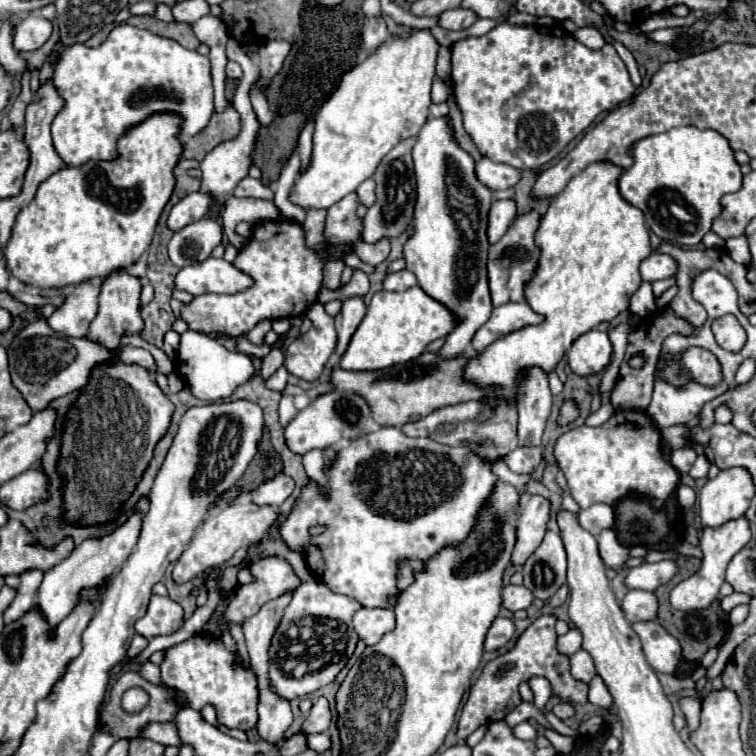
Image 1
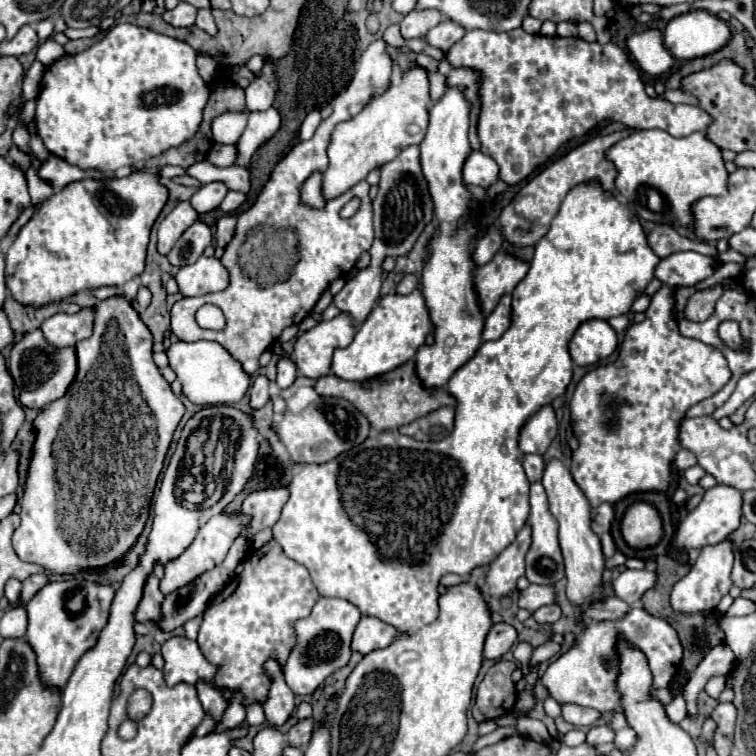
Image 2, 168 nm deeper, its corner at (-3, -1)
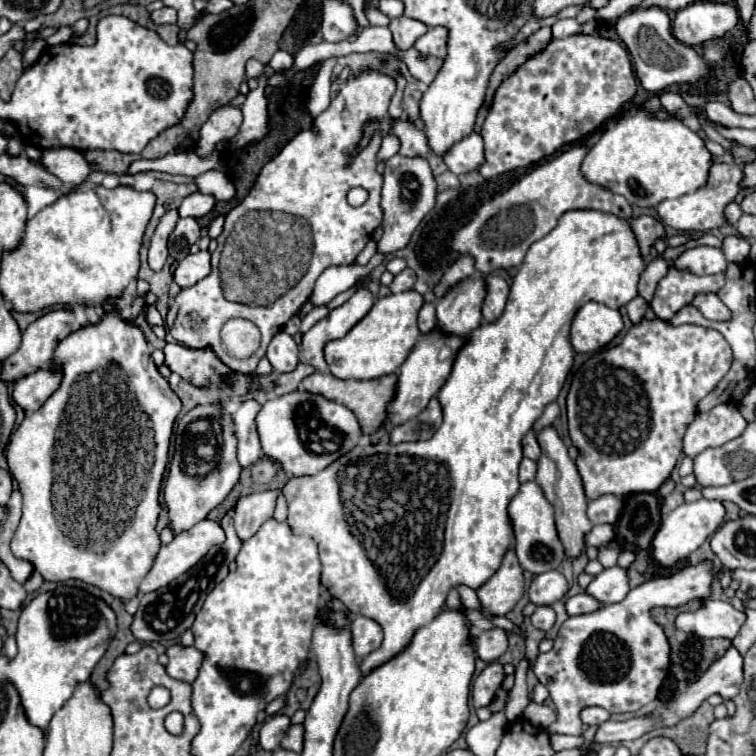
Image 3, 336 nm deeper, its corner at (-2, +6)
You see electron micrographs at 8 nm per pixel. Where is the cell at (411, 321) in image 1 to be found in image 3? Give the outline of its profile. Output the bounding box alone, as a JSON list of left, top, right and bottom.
[325,289,423,379]

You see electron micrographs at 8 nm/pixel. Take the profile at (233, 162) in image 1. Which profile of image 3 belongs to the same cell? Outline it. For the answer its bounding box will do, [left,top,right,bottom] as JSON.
[179,191,215,217]

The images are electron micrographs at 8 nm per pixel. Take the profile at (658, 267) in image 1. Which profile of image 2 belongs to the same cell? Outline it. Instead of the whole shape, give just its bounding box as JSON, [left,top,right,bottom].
[654,252,718,288]

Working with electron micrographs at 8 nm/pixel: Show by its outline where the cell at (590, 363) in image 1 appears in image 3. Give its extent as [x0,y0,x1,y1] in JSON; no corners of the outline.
[571,303,623,353]

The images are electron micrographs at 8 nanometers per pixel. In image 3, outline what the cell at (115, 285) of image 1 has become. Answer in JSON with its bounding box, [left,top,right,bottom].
[7,309,181,601]

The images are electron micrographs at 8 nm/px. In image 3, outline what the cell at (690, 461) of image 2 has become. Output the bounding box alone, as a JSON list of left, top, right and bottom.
[683,403,747,459]

